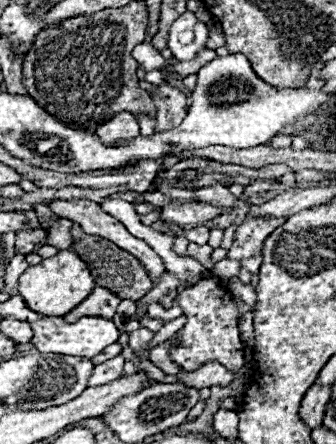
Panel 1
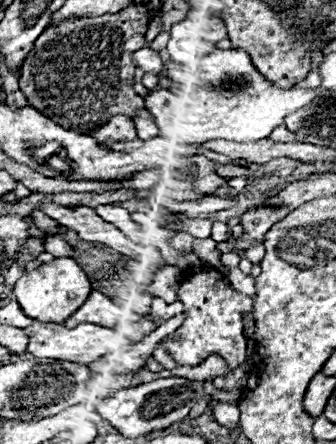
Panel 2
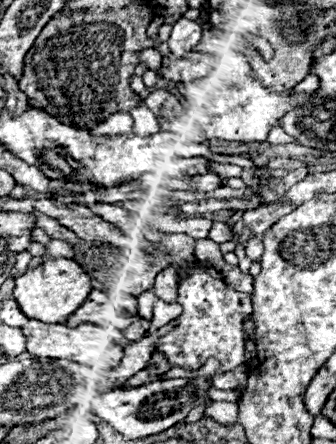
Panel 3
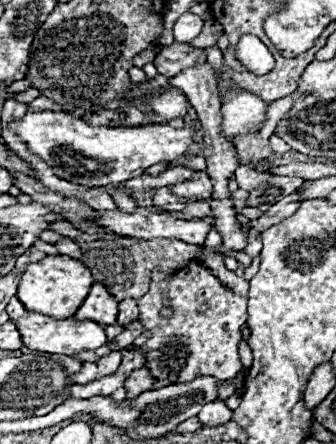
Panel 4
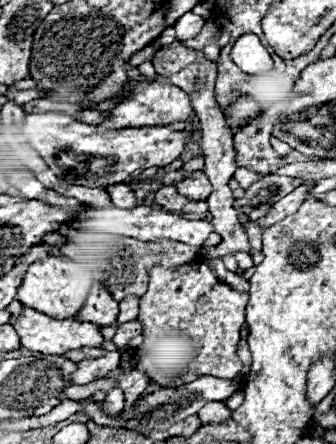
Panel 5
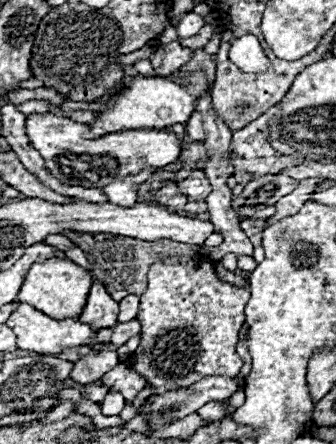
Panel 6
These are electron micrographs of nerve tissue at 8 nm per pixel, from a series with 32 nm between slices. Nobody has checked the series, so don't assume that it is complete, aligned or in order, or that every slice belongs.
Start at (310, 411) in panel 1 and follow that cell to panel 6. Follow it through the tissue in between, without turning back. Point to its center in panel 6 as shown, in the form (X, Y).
(324, 369)

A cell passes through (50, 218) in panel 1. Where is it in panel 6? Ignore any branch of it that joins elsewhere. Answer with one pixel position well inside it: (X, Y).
(122, 265)

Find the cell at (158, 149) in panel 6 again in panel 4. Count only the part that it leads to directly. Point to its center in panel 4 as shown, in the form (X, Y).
(76, 152)

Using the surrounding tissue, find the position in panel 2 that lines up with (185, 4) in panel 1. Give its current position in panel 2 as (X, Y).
(184, 10)

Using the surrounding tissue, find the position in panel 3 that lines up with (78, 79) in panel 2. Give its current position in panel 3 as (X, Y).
(78, 78)

